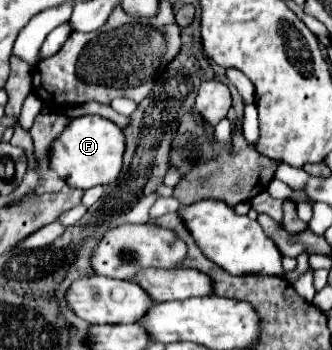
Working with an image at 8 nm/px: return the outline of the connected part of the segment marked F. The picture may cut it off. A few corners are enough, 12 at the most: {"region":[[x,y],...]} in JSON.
{"region":[[75,118],[53,142],[51,168],[71,188],[111,186],[123,130]]}

